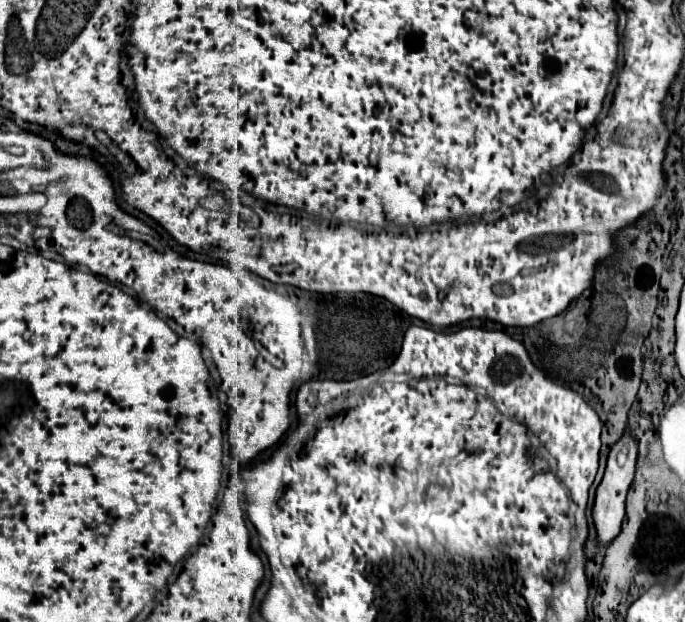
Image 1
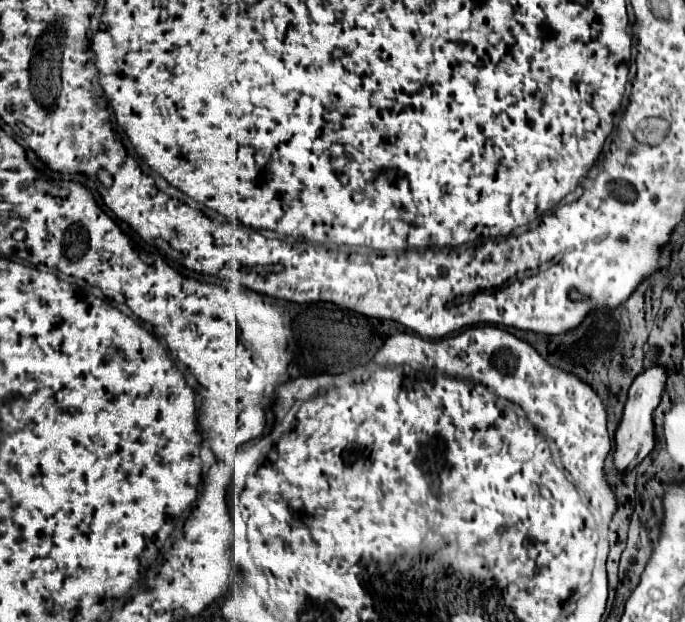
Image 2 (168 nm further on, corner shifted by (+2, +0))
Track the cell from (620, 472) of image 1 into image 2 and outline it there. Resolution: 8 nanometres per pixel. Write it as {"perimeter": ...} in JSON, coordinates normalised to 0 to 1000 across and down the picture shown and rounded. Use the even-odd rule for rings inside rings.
{"perimeter":[[[947,590],[942,593],[921,619],[918,638],[912,648],[909,674],[904,680],[904,690],[898,696],[901,709],[901,725],[898,725],[898,754],[912,757],[912,754],[927,754],[956,719],[956,693],[953,693],[953,661],[959,658],[965,645],[965,632],[971,625],[974,613],[974,593],[971,590]]]}

